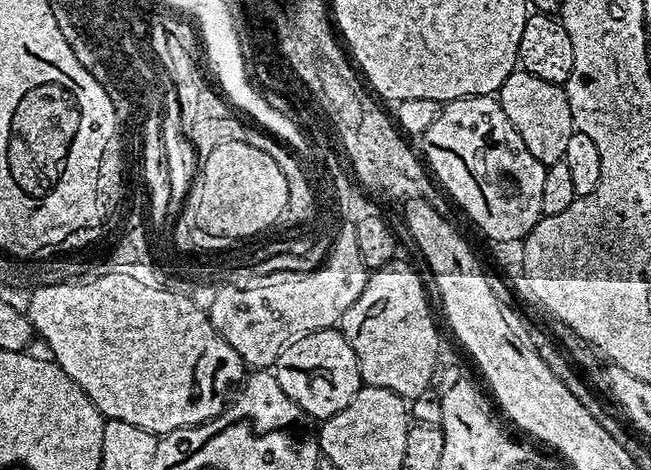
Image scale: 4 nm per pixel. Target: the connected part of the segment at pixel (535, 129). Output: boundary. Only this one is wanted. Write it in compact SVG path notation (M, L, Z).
M514 70L500 88L498 99L502 110L506 110L506 118L514 122L514 130L522 134L522 142L526 142L526 150L530 150L530 154L534 154L538 162L547 166L563 160L574 125L568 94L561 85L542 82L542 78L534 78L534 74Z

